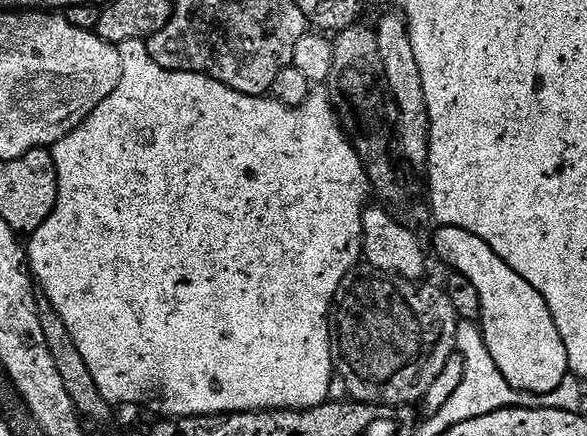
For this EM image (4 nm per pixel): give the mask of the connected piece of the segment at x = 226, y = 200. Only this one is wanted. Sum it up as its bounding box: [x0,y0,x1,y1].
[25,40,369,418]

